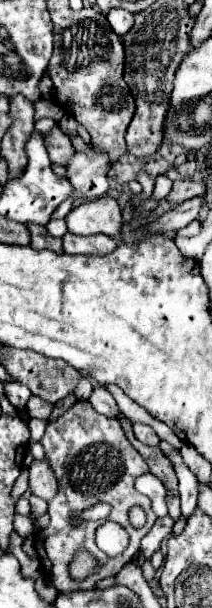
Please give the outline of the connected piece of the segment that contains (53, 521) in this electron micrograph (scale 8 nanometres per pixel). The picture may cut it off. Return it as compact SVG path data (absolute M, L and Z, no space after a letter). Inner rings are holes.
M84 400L74 402L74 406L70 410L66 410L56 422L50 422L40 442L46 450L46 460L50 462L50 466L58 478L58 494L48 502L50 524L48 524L48 528L44 528L36 534L36 548L38 548L40 564L46 572L46 578L52 582L52 586L58 592L92 590L104 578L116 576L120 572L120 568L138 554L140 540L150 532L150 528L156 520L156 516L150 508L150 500L146 500L146 496L142 496L134 488L134 480L148 472L148 464L136 452L136 448L128 442L120 420L98 414L94 410L94 406ZM98 502L108 502L112 506L108 520L118 522L130 534L128 548L114 558L108 558L108 554L102 552L94 540L96 528L100 524L104 524L104 520L98 520L98 522L80 520L78 524L74 524L76 514L80 514L82 510L86 510ZM134 504L142 506L144 512L148 514L148 520L142 528L134 528L128 522L128 508ZM80 548L90 550L98 558L102 568L96 574L92 574L90 578L86 578L84 582L74 582L68 574L68 564L70 564L72 556L76 554L76 550L80 550Z

